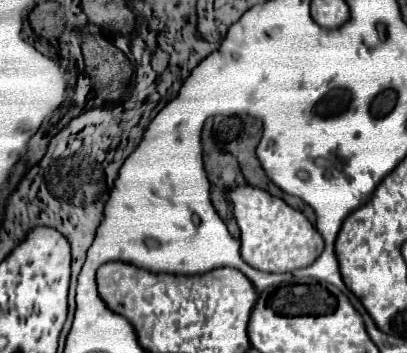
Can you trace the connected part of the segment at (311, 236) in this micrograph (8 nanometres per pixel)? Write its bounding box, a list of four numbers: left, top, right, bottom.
[230,185,324,273]

